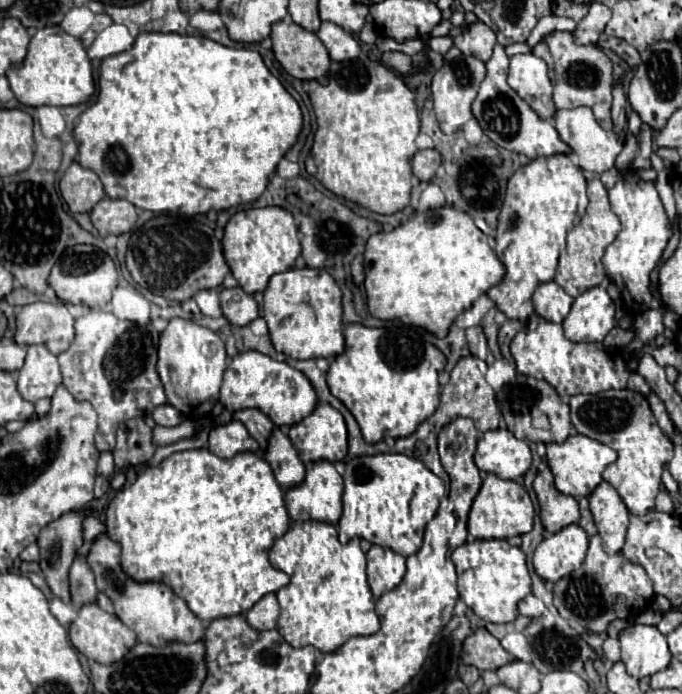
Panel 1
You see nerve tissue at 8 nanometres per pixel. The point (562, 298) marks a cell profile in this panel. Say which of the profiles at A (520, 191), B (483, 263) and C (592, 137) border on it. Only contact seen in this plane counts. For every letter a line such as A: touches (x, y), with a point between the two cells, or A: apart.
A: touches (533, 293)
B: apart
C: apart

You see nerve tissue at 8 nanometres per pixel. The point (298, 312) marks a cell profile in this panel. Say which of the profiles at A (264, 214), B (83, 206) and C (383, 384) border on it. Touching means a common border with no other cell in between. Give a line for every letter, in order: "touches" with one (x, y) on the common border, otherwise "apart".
A: touches (274, 274)
B: apart
C: touches (344, 343)

